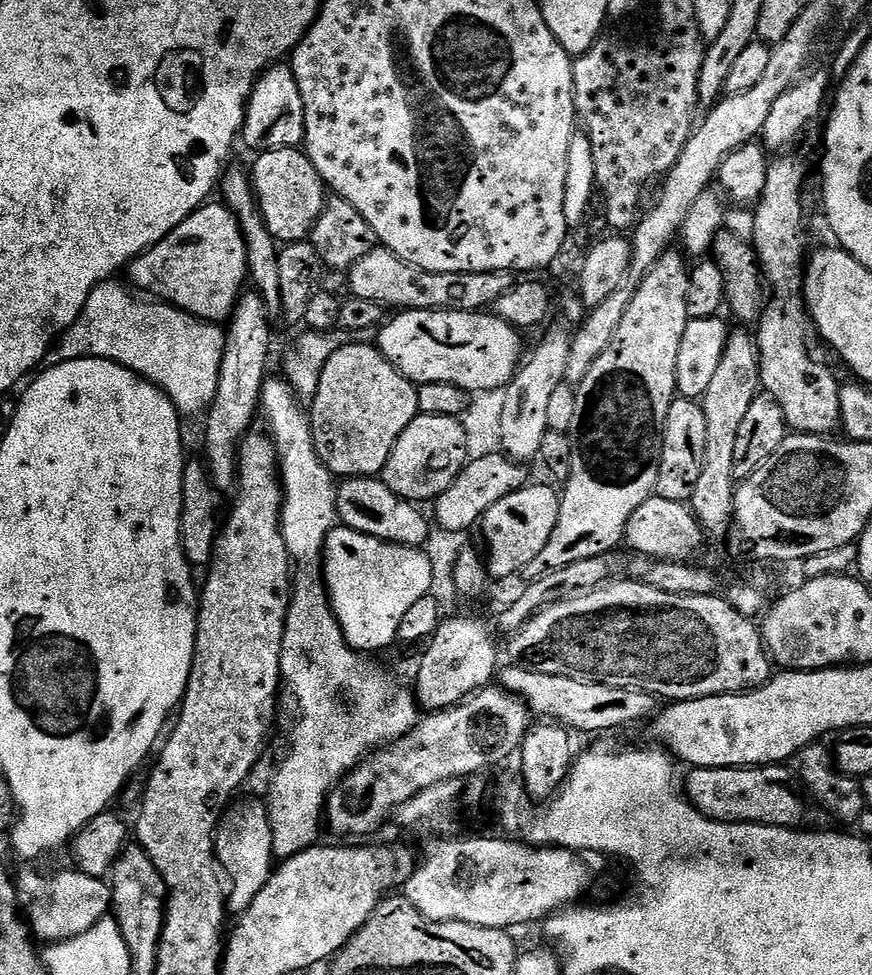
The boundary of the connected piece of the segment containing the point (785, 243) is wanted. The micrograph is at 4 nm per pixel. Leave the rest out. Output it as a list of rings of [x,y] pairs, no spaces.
[[[780,156],[771,161],[768,165],[768,173],[766,174],[766,186],[762,190],[759,200],[754,205],[756,217],[754,218],[754,234],[752,235],[750,244],[756,253],[756,259],[760,266],[762,273],[762,280],[770,289],[770,295],[767,297],[766,303],[761,311],[760,319],[754,328],[754,343],[755,349],[758,353],[759,367],[760,367],[760,387],[767,395],[774,398],[774,402],[778,402],[778,406],[782,406],[784,411],[784,420],[787,422],[789,429],[795,430],[800,434],[807,434],[809,436],[824,436],[825,434],[832,434],[834,430],[837,431],[841,427],[840,423],[840,408],[839,408],[839,394],[841,388],[841,381],[836,381],[836,376],[823,364],[820,360],[815,360],[814,357],[808,353],[808,331],[813,331],[814,325],[811,315],[808,311],[808,305],[804,298],[804,273],[806,271],[806,252],[804,256],[804,247],[807,246],[808,240],[808,212],[804,209],[804,183],[808,180],[808,164],[800,156]]]

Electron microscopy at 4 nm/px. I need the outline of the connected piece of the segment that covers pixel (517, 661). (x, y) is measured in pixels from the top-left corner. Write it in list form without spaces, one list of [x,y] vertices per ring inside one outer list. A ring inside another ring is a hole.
[[[613,579],[607,584],[593,588],[590,592],[582,592],[568,597],[567,600],[559,600],[557,604],[551,604],[544,608],[534,618],[530,618],[517,632],[507,637],[508,645],[503,645],[502,652],[508,655],[507,663],[518,668],[529,668],[538,674],[554,674],[558,678],[574,678],[574,682],[594,682],[602,686],[618,686],[630,690],[642,690],[649,692],[651,696],[663,698],[665,701],[697,700],[707,696],[726,696],[739,694],[745,690],[759,688],[761,684],[767,684],[774,672],[774,665],[764,647],[764,637],[761,629],[756,628],[749,617],[739,613],[728,603],[723,595],[687,596],[686,594],[666,594],[666,590],[654,590],[654,586],[645,584],[639,579],[620,580]]]

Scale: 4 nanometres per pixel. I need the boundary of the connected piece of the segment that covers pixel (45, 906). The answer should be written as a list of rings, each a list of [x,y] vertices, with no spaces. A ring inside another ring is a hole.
[[[79,870],[71,871],[62,873],[60,880],[47,880],[46,877],[35,876],[32,872],[18,880],[18,888],[26,905],[26,920],[35,939],[37,936],[40,940],[48,940],[47,942],[69,940],[90,930],[90,926],[109,915],[109,887],[105,881],[100,878],[86,878]]]

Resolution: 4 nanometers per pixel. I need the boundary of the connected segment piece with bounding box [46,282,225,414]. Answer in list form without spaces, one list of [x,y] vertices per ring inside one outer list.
[[[116,282],[99,284],[90,294],[90,298],[86,298],[86,306],[80,311],[76,321],[55,341],[54,346],[49,348],[47,363],[54,365],[86,358],[114,360],[123,368],[138,374],[141,380],[147,380],[149,384],[165,392],[172,399],[177,412],[203,413],[216,398],[218,374],[224,353],[225,329],[216,322],[197,320],[189,312],[181,312],[171,304],[136,296],[131,296],[126,289],[119,288]]]

